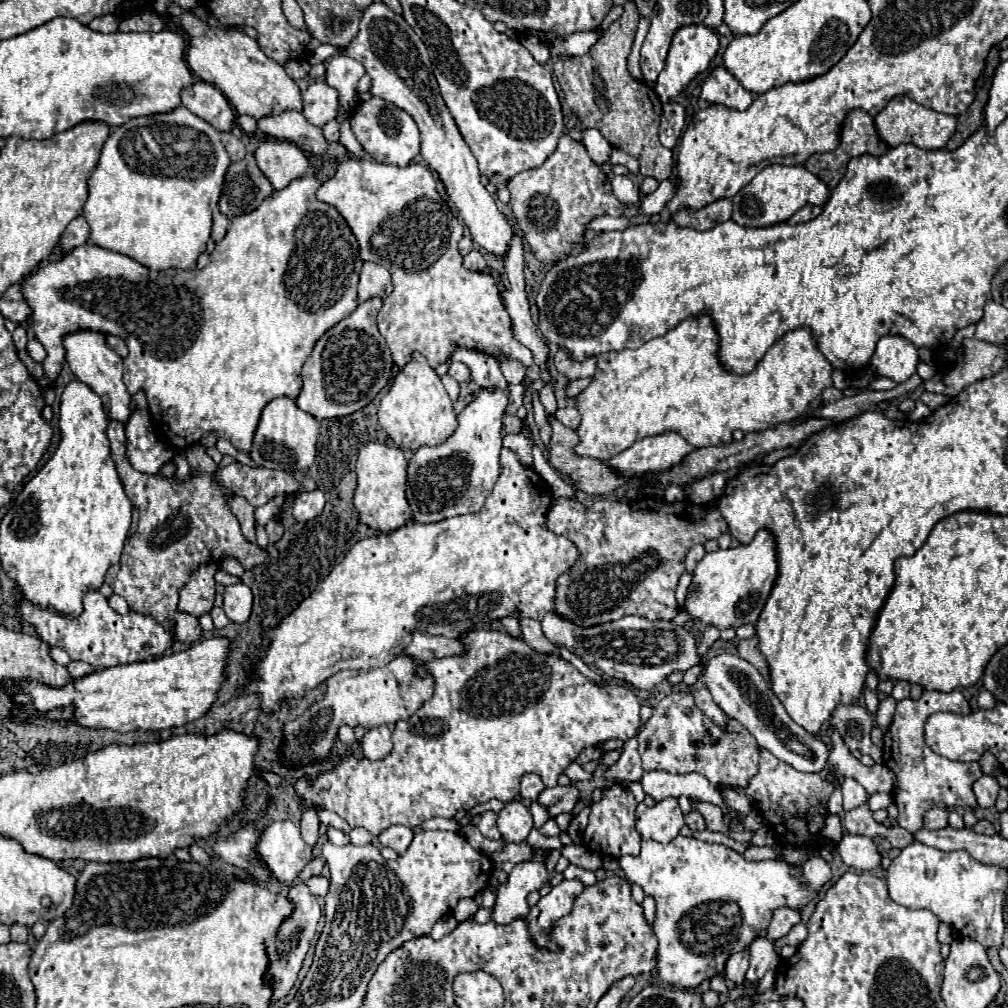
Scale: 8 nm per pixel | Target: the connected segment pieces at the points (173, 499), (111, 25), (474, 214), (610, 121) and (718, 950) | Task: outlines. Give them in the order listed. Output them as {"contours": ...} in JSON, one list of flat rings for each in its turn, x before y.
{"contours":[[[110,421,106,429,112,459,116,471,126,489,128,499,140,511,138,529,124,543,122,559,106,575,106,583,112,591,126,599,128,607,136,613,150,615,160,627,172,633,174,641,192,645,200,639,202,627,196,617,178,611,178,593,190,581,192,573,206,563,218,563,220,559,234,557,250,571,256,565,268,561,268,551,250,543,232,515,224,491,210,475,192,473,192,479,164,479,160,475,138,473,126,459,124,425]],[[102,15,102,17,96,17,88,27,94,29,94,31,100,31,100,33,114,33,118,29,118,17,114,15]],[[374,3,364,11,360,19,360,31,356,39,344,49,344,53,366,67,366,73,374,83,370,89,372,95,394,103,416,121,422,135,420,155,430,165,430,169,438,173,450,201,458,207,460,217,468,225,472,239,498,259,504,259,508,243,514,237,514,229,508,223,506,215,498,209,494,197,480,183,476,157,462,139,454,117,444,105,436,77,432,73,428,49,422,39,412,31,402,15,396,15,384,3]],[[626,1,624,13,602,33,586,55,566,57,554,63,554,75,564,91,566,103,582,119,582,125,596,127,604,139,640,161,640,173,664,181,672,175,674,157,658,141,662,105,654,89,644,81,636,81,628,73,628,55,634,43,634,33,640,21,640,11,634,1]],[[678,835,676,839,672,839,668,845,662,845,662,843,646,841,646,839,644,839,644,841,642,841,642,851,640,851,638,857,624,855,624,857,620,857,618,861,620,861,622,871,626,873,626,879,628,879,630,883,640,885,646,895,652,895,652,897,656,899,656,921,654,921,654,933,656,933,656,937,658,937,658,965,656,965,656,969,658,969,658,975,660,975,662,981,666,981,668,985,678,987,678,989,692,989,692,987,700,985,704,979,710,979,712,975,722,973,724,963,726,963,726,959,728,959,732,953,744,951,744,949,748,947,748,943,752,943,752,939,754,939,756,935,766,935,768,919,772,919,772,911,774,911,776,907,788,905,788,907,800,909,800,907,804,907,804,905,812,899,812,895,814,895,816,891,822,889,824,883,830,881,830,863,828,863,826,859,822,859,820,855,810,857,810,859,804,863,804,867,798,871,796,867,790,867,788,863,782,863,782,861,746,861,740,853,732,851,732,849,726,847,726,845,704,843,704,841,698,841,698,839,694,839,694,837,682,837,682,835]]]}

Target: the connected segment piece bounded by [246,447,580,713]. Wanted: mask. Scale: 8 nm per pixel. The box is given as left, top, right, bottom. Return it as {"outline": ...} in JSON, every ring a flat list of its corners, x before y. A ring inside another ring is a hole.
{"outline":[[502,447,500,465,502,465,500,479,498,479,496,487,492,489,492,493,488,495,484,507,478,513,468,513,468,515,460,515,460,517,452,517,452,519,444,519,444,521,428,523,428,525,410,521,410,523,406,523,404,527,400,527,400,529,396,529,392,533,360,539,346,553,346,557,342,559,342,563,338,563,330,571,330,575,324,581,318,583,318,587,312,591,312,595,308,599,304,599,286,619,282,619,282,623,276,629,272,629,270,633,264,635,266,637,266,643,264,645,268,647,268,653,260,661,260,667,254,665,256,657,246,659,246,663,250,665,250,669,256,673,252,677,252,683,246,685,246,691,256,691,256,693,262,695,260,707,264,711,268,711,268,713,274,711,278,707,278,701,282,697,304,695,304,691,316,687,318,683,326,681,328,677,332,677,334,673,338,673,342,669,372,669,372,667,384,667,384,665,388,665,396,655,400,655,410,645,412,635,416,631,428,633,428,635,460,637,464,631,472,631,472,629,486,627,486,625,490,625,496,619,504,619,504,617,532,617,532,619,542,619,546,615,546,609,548,611,554,609,554,601,556,601,556,579,576,563,576,559,580,557,580,551,576,549,576,545,570,539,566,539,562,535,556,535,556,533,552,533,546,527,546,515,552,509,552,489,550,489,550,485,546,481,542,481,540,475,532,467,522,465,520,459,518,459,518,455,512,449]]}

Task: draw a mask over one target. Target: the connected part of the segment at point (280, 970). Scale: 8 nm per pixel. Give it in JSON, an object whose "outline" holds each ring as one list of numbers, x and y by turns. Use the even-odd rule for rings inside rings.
{"outline":[[296,883,288,889,288,899,292,899,294,903,294,913,284,919,276,939,270,943,268,947,268,957,270,957,270,969,268,969,268,979,272,979,272,989,274,989,274,995,272,999,280,999,284,995,288,995,288,991,292,989,294,981,296,981,296,975,300,971,300,965,302,965,302,959,308,951,308,945,310,945,310,939,314,937,314,931,316,931,316,923,320,919,320,905,316,901,316,897,308,891,308,887,304,883]]}

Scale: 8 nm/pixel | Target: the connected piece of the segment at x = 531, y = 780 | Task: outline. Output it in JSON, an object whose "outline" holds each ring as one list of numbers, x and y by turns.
{"outline":[[528,773,522,777,522,787,520,787,520,795,522,799,530,799,536,801,536,795,544,789,544,783,540,779,540,775,536,773]]}

